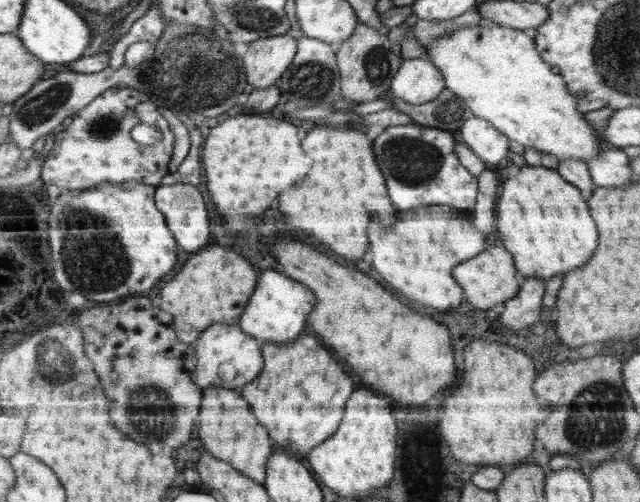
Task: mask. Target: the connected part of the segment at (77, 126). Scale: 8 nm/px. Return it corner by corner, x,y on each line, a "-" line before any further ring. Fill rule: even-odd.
112,87
72,115
72,123
67,129
55,135
54,146
44,159
40,179
46,185
58,186
62,192
88,190
106,183
122,184
126,180
136,180
157,188
164,176
172,174
169,164
173,148
174,135
168,121
150,97
132,87
-
140,123
158,126
162,131
162,140
152,146
132,140
130,131

